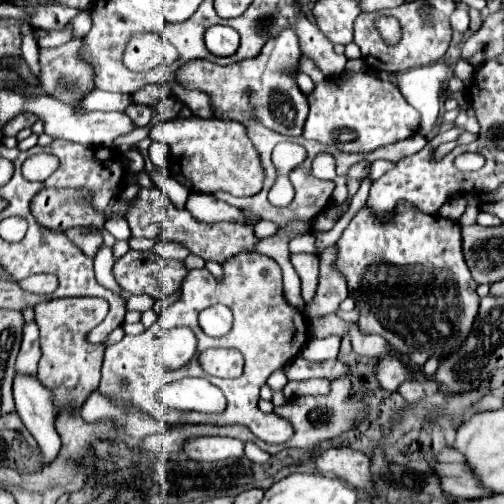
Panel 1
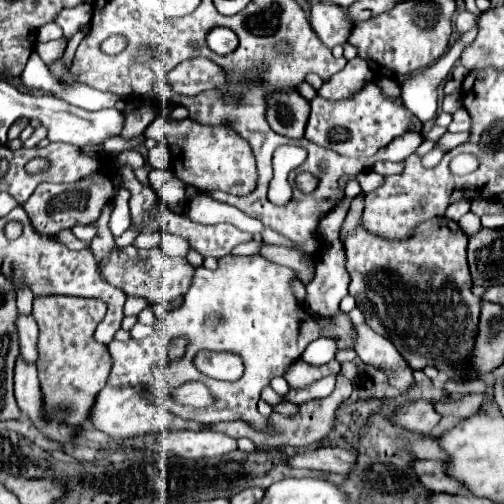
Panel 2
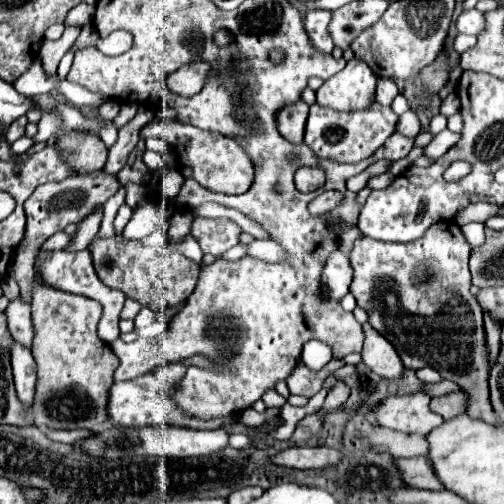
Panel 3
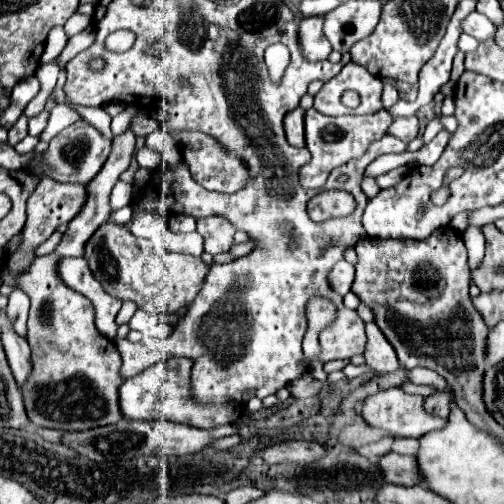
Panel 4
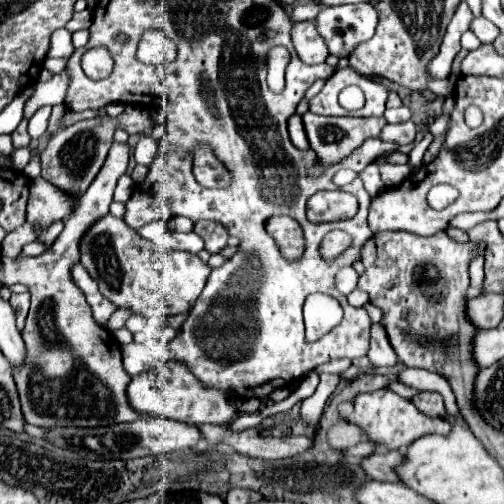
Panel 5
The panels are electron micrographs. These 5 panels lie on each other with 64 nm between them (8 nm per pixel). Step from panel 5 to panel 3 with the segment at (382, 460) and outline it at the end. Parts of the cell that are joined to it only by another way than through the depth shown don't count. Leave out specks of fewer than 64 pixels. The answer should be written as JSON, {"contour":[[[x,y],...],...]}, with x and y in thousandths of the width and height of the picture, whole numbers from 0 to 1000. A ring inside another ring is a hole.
{"contour":[[[841,905],[782,909],[782,925],[794,937],[794,952],[817,968],[845,968],[845,972],[873,972],[877,968],[877,960],[865,956],[869,948]]]}

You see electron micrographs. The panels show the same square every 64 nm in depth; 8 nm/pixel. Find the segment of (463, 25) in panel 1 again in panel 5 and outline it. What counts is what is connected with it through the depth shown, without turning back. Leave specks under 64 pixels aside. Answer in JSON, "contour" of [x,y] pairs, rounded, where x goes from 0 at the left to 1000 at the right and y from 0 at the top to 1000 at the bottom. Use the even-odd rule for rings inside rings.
{"contour":[[[940,36],[933,60],[956,79],[956,87],[976,87],[984,79],[984,71],[992,67],[992,60],[964,36]]]}

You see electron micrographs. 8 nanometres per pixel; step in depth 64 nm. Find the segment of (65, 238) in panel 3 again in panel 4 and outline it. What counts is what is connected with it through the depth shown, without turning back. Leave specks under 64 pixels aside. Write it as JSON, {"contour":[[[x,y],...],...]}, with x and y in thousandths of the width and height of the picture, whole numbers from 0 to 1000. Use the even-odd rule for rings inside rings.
{"contour":[[[107,460],[87,484],[79,484],[75,492],[71,492],[71,508],[87,508],[87,504],[99,504],[111,488],[115,488],[115,480],[119,480],[119,464],[115,460]]]}

